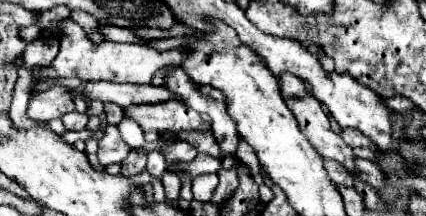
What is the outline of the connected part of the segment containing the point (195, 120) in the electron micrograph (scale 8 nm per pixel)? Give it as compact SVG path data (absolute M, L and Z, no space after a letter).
M172 99L160 105L130 105L124 109L124 117L132 119L146 131L180 131L180 129L210 129L202 117L186 107L182 101Z

